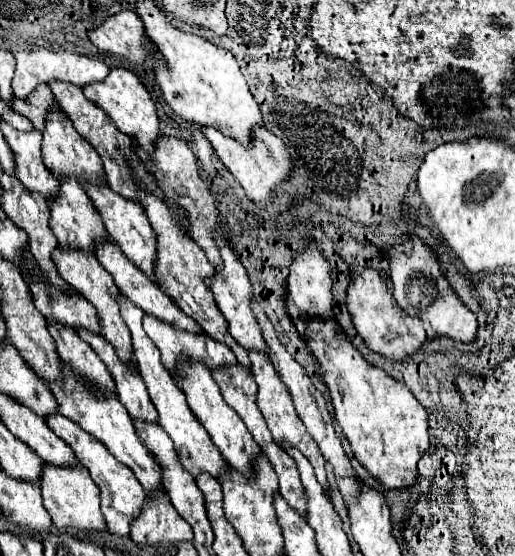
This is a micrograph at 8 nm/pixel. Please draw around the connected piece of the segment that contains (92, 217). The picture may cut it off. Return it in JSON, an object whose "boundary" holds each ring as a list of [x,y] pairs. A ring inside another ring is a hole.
{"boundary":[[[61,179],[57,197],[49,201],[49,211],[51,211],[49,227],[63,249],[83,249],[87,253],[93,253],[95,239],[107,237],[107,231],[103,227],[103,221],[99,219],[99,213],[95,211],[95,207],[91,207],[91,199],[87,199],[87,193],[77,183],[77,179]]]}

